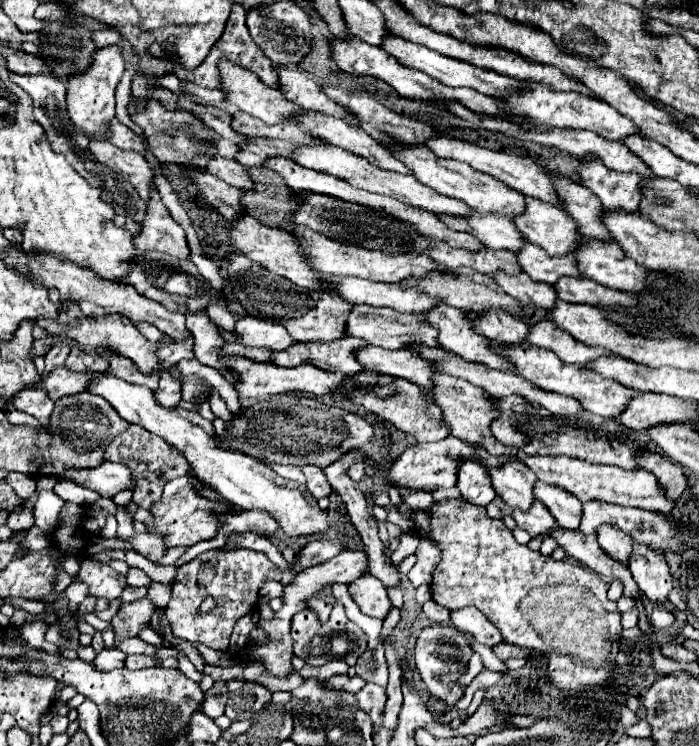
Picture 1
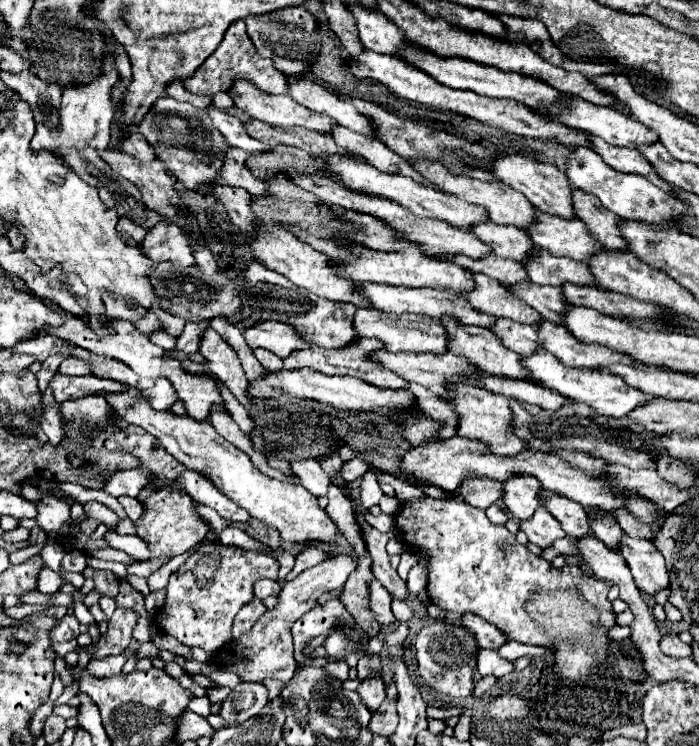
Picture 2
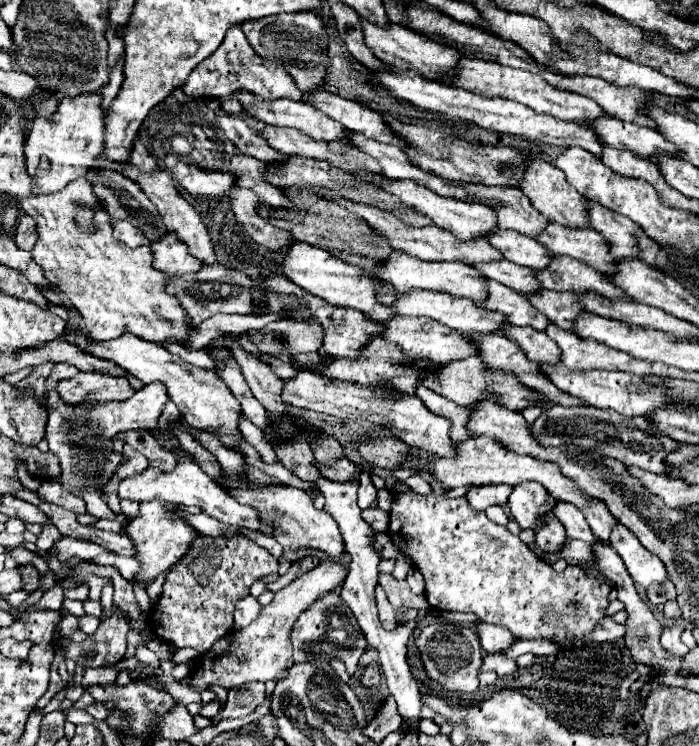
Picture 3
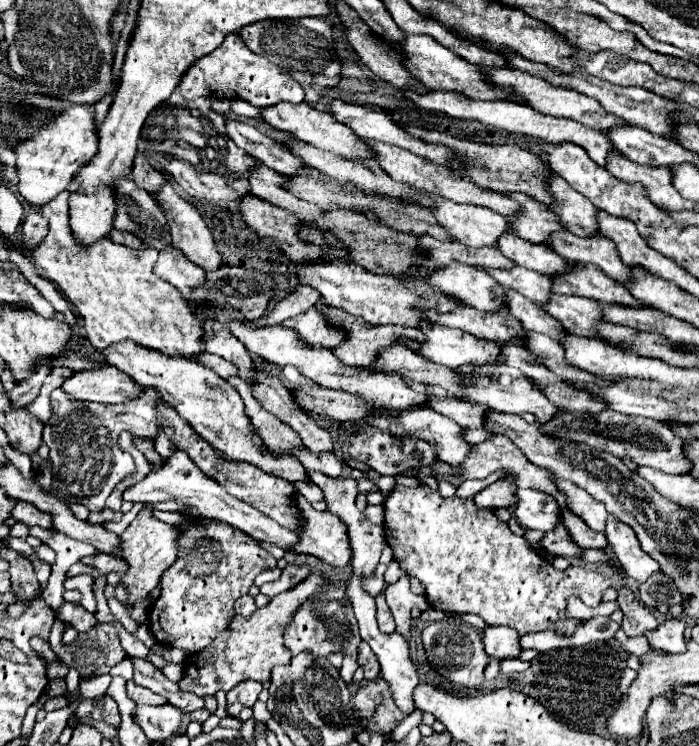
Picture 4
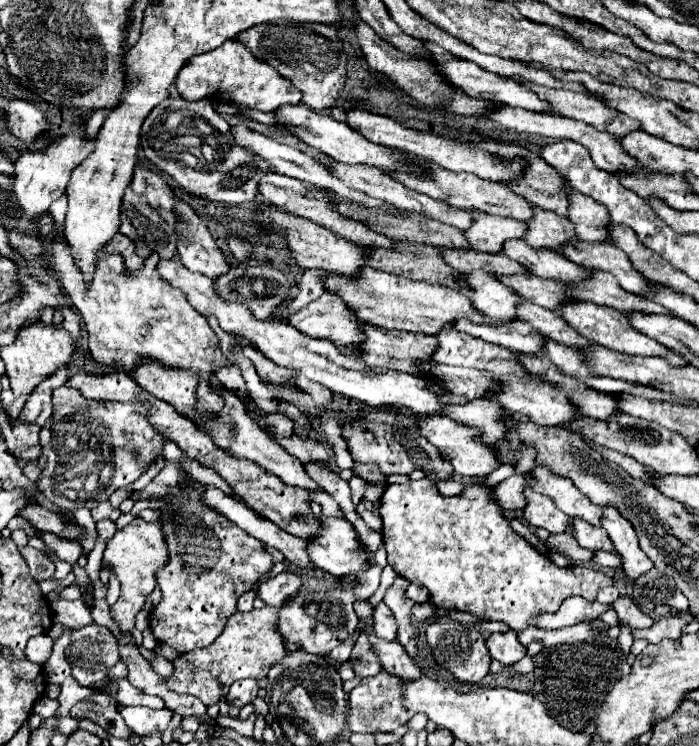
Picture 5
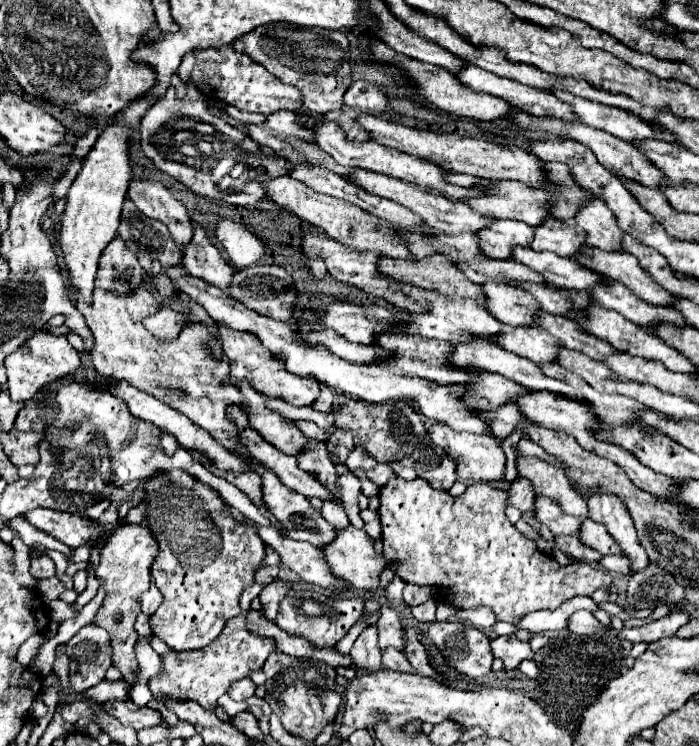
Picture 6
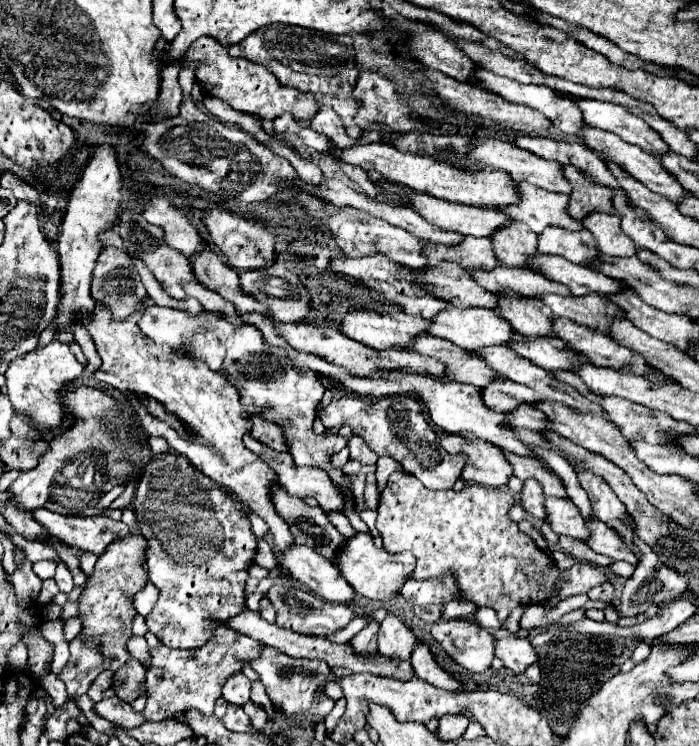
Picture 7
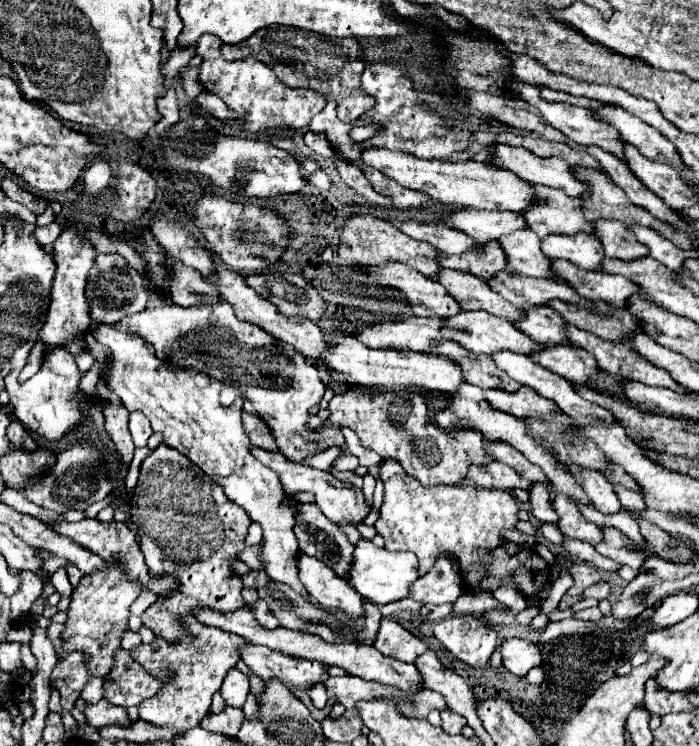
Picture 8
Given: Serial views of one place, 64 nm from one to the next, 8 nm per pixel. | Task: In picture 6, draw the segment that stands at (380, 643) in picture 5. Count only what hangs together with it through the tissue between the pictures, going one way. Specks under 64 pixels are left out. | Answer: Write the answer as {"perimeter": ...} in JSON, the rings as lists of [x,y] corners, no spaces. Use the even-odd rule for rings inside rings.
{"perimeter":[[[384,648],[384,650],[382,650],[382,664],[384,664],[384,668],[388,668],[388,670],[416,674],[416,670],[412,668],[412,664],[408,664],[404,652],[402,652],[402,650],[396,650],[396,648]]]}

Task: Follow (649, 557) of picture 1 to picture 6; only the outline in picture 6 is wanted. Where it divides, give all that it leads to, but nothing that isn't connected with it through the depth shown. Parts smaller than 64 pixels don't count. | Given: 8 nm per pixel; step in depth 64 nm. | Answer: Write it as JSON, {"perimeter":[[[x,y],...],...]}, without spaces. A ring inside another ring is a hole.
{"perimeter":[[[614,496],[588,498],[588,506],[590,506],[590,518],[594,522],[604,524],[606,530],[610,532],[610,536],[622,548],[624,556],[630,562],[630,572],[638,572],[640,568],[646,568],[650,564],[650,560],[638,542],[636,528],[632,524],[632,518],[630,518],[626,506]]]}

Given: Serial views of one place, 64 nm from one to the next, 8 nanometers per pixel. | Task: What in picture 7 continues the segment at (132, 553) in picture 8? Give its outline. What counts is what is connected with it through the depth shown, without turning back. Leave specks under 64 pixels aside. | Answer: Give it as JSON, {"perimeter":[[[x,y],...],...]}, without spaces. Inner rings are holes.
{"perimeter":[[[46,508],[32,510],[32,516],[38,520],[38,524],[44,524],[44,528],[58,540],[62,540],[66,546],[74,550],[84,550],[92,554],[102,554],[106,546],[128,534],[128,526],[124,522],[110,520],[102,514],[98,516],[74,516],[74,514],[54,514]]]}

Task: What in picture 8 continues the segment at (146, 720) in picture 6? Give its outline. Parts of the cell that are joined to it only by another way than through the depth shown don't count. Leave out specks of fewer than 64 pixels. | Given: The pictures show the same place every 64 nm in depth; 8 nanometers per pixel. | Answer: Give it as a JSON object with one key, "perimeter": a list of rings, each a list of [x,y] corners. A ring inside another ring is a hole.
{"perimeter":[[[100,700],[98,704],[90,704],[86,710],[86,720],[90,726],[100,728],[106,724],[116,724],[116,726],[132,726],[132,720],[128,718],[128,710],[108,704],[108,700]]]}

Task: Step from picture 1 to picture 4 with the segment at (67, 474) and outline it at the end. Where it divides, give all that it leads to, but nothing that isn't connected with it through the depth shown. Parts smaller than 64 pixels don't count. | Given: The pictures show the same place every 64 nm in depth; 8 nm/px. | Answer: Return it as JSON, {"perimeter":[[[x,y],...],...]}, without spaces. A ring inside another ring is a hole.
{"perimeter":[[[176,450],[160,470],[150,470],[144,480],[140,480],[138,484],[126,488],[122,498],[128,500],[128,502],[148,502],[148,504],[174,500],[174,502],[184,504],[186,510],[192,512],[192,514],[200,514],[202,518],[212,518],[212,520],[226,522],[226,524],[230,524],[230,526],[234,526],[234,528],[238,528],[238,530],[242,530],[246,534],[250,534],[256,540],[278,544],[284,550],[288,550],[296,542],[294,532],[288,532],[286,528],[276,524],[272,518],[264,516],[262,512],[256,512],[256,508],[252,508],[250,504],[244,504],[242,500],[236,500],[234,496],[224,492],[224,488],[218,482],[214,482],[200,468],[196,468],[196,464],[192,464],[188,454],[184,454],[180,450]]]}

